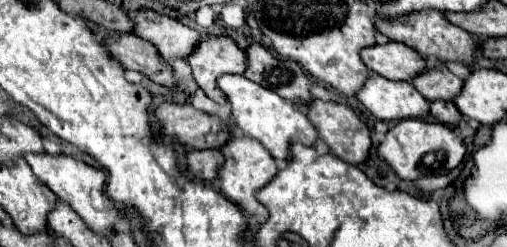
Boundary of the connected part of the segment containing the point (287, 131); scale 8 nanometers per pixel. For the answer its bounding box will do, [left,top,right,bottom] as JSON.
[218,74,316,160]

